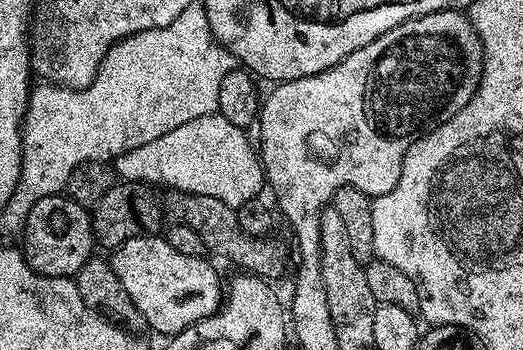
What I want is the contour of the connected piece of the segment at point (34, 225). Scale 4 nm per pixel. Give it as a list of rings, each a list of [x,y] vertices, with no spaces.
[[[67,195],[38,199],[38,203],[30,207],[30,215],[26,215],[23,237],[24,261],[35,273],[47,277],[75,278],[76,272],[94,256],[92,214]]]

